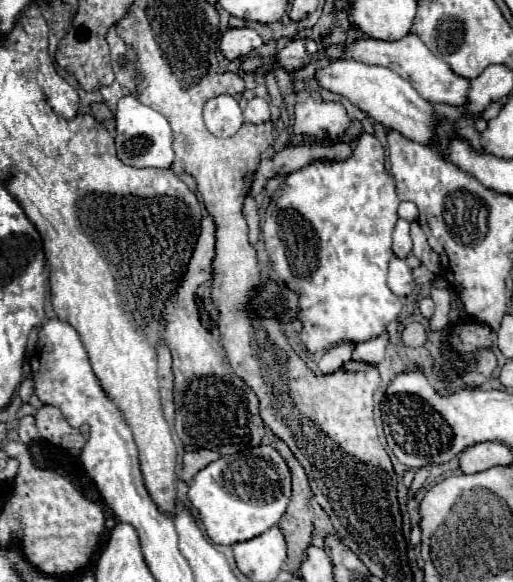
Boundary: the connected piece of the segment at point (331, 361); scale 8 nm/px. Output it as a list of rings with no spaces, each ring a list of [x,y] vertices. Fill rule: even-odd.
[[[340,343],[336,347],[332,347],[330,351],[326,351],[318,363],[322,373],[332,373],[338,371],[346,362],[352,360],[352,343]]]

